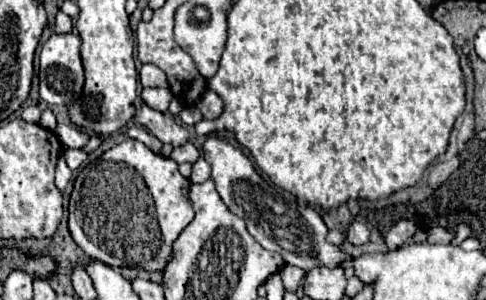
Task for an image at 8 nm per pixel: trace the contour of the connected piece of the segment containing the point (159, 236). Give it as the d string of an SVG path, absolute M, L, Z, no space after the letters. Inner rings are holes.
M126 138L124 142L106 150L94 164L88 164L74 180L74 190L68 204L68 230L74 242L88 256L108 266L128 266L162 274L172 258L172 244L194 218L194 208L188 198L190 186L190 178L184 178L178 172L178 164L172 158L152 152L134 138Z

